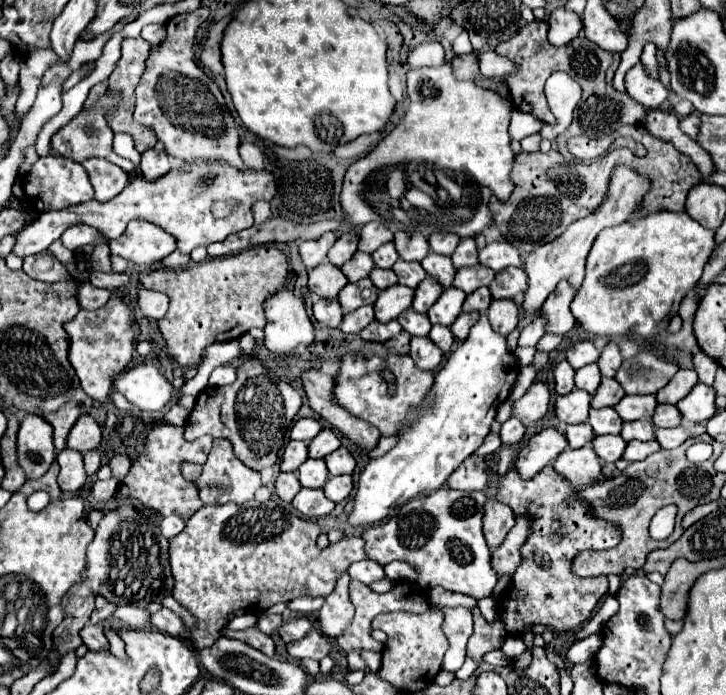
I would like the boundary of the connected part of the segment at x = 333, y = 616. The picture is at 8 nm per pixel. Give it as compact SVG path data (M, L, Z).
M343 574L337 580L335 590L325 598L325 604L319 612L319 618L317 618L319 630L329 640L337 640L353 620L353 604L349 600L347 586L349 586L349 574Z

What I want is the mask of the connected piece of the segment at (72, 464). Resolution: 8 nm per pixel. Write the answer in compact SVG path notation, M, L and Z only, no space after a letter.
M65 448L57 454L57 462L61 466L61 472L59 472L59 488L61 490L79 490L83 488L85 480L87 480L87 472L83 468L83 456L77 452L77 450L71 450L71 448Z

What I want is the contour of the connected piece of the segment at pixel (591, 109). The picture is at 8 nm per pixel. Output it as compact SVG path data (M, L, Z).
M531 22L523 30L519 30L517 36L499 44L495 48L495 52L521 66L507 80L507 86L509 86L515 108L521 110L521 112L529 112L529 114L533 114L535 118L539 118L547 124L553 124L555 120L553 120L553 114L551 114L551 110L547 106L547 100L545 100L545 94L543 94L545 80L553 72L561 70L561 72L567 72L573 80L577 80L581 84L583 106L575 108L571 126L555 138L555 142L559 146L559 152L563 154L565 160L573 160L573 156L567 152L567 146L565 146L571 136L589 136L589 138L599 140L599 138L605 138L605 136L613 134L615 130L619 130L625 124L645 122L647 110L639 102L633 102L633 98L629 98L629 94L613 88L613 74L615 74L615 70L619 66L619 60L621 60L619 54L605 52L599 46L593 46L593 42L589 42L583 34L577 36L571 44L555 48L547 40L547 24L545 22Z

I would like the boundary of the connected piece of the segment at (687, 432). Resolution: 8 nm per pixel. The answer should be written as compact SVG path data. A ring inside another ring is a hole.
M697 424L697 426L675 426L675 428L657 428L655 430L655 440L661 444L661 448L677 448L681 446L687 438L695 438L695 436L701 436L705 434L705 426L703 424Z

